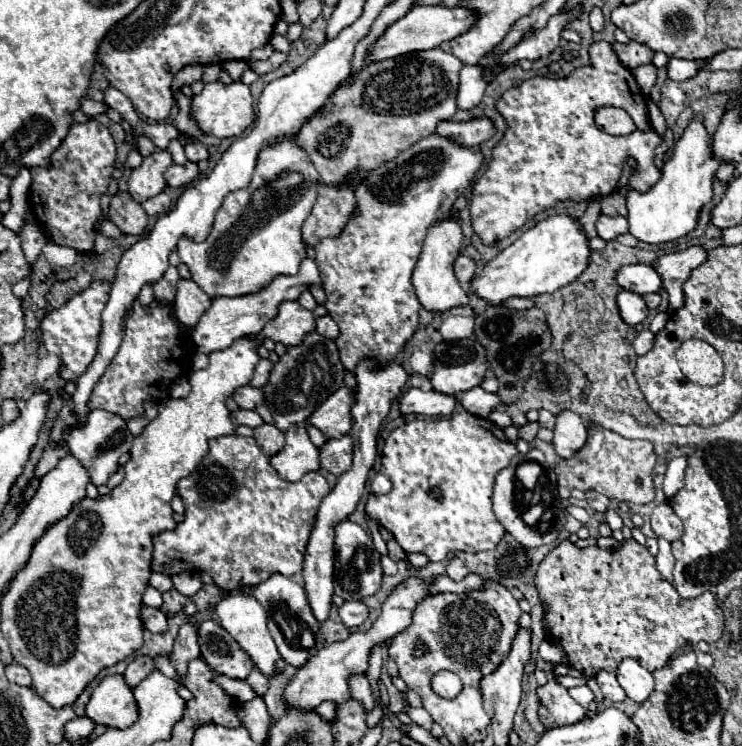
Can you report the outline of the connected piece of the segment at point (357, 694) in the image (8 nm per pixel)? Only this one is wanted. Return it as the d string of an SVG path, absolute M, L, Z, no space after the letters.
M354 676L354 678L350 678L350 690L352 690L352 698L362 704L362 708L366 710L366 714L372 712L374 698L372 698L370 684L368 684L366 676Z

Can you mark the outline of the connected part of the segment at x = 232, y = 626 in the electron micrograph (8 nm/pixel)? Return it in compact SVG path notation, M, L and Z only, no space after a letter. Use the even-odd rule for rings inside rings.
M228 594L224 596L218 604L216 604L216 616L220 620L220 626L236 640L236 644L248 654L248 658L252 660L252 664L264 674L264 676L272 676L276 670L276 660L280 658L274 640L270 638L268 632L268 616L262 610L262 606L250 596L250 594Z

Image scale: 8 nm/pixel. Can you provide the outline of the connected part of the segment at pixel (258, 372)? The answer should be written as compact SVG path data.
M262 358L262 360L258 362L258 366L256 366L256 370L254 370L254 378L250 380L250 384L252 384L254 388L262 388L262 386L268 382L270 370L272 370L272 362Z

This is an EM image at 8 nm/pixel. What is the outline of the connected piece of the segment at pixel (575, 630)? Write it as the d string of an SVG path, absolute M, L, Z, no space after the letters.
M634 538L626 540L620 548L602 550L600 546L576 548L570 540L554 548L536 572L534 584L548 608L546 624L550 638L554 638L566 652L566 664L584 672L586 676L596 676L600 670L614 672L624 658L634 658L640 666L654 672L666 666L678 648L694 646L700 640L712 644L722 636L724 630L724 610L716 602L714 592L704 592L698 598L682 598L676 588L664 580L656 568L654 556L646 546L638 544Z

